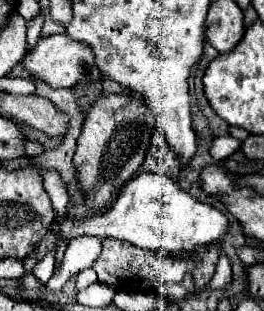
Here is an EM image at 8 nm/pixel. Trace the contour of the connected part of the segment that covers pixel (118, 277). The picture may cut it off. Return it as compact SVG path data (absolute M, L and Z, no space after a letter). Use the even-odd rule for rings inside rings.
M106 238L102 242L100 258L94 262L94 270L98 274L98 280L104 284L114 286L116 290L128 290L128 292L154 292L162 290L162 282L180 282L182 274L192 274L196 284L202 288L210 276L214 274L218 254L216 248L210 246L210 250L202 250L202 254L194 254L194 258L182 260L182 258L170 258L166 254L150 254L150 250L136 248L130 242L120 242L114 238Z

